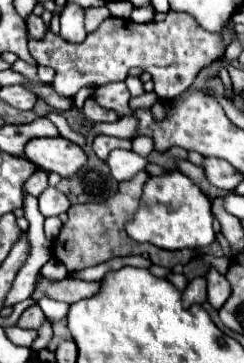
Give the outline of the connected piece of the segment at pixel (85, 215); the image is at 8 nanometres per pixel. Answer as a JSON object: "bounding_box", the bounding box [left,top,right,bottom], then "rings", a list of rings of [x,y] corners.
{"bounding_box":[51,172,197,274],"rings":[[[139,172],[131,180],[119,182],[119,190],[111,198],[107,198],[107,202],[77,204],[77,206],[69,208],[69,212],[67,212],[69,218],[63,224],[59,236],[51,244],[53,256],[67,266],[69,274],[83,270],[83,268],[89,268],[89,266],[95,266],[95,264],[101,264],[101,262],[107,262],[109,258],[115,258],[115,256],[135,256],[135,254],[139,254],[139,256],[147,256],[153,264],[159,264],[163,268],[175,266],[175,262],[187,264],[197,256],[197,252],[191,250],[191,248],[169,252],[169,250],[161,250],[161,248],[151,246],[151,244],[137,244],[137,242],[127,238],[125,222],[129,222],[133,212],[139,208],[139,198],[141,198],[141,192],[143,192],[147,178],[149,178],[147,172]]]}

